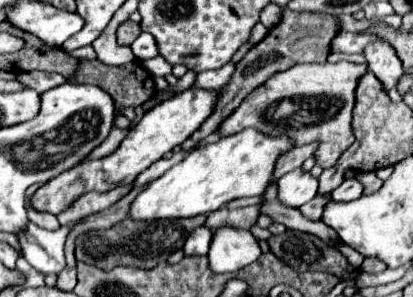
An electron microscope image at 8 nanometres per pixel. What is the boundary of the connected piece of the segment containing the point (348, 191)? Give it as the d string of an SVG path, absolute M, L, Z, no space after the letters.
M345 179L345 181L331 193L331 197L333 197L335 201L343 201L343 203L355 201L355 199L359 199L361 195L363 195L363 185L361 185L357 179Z

